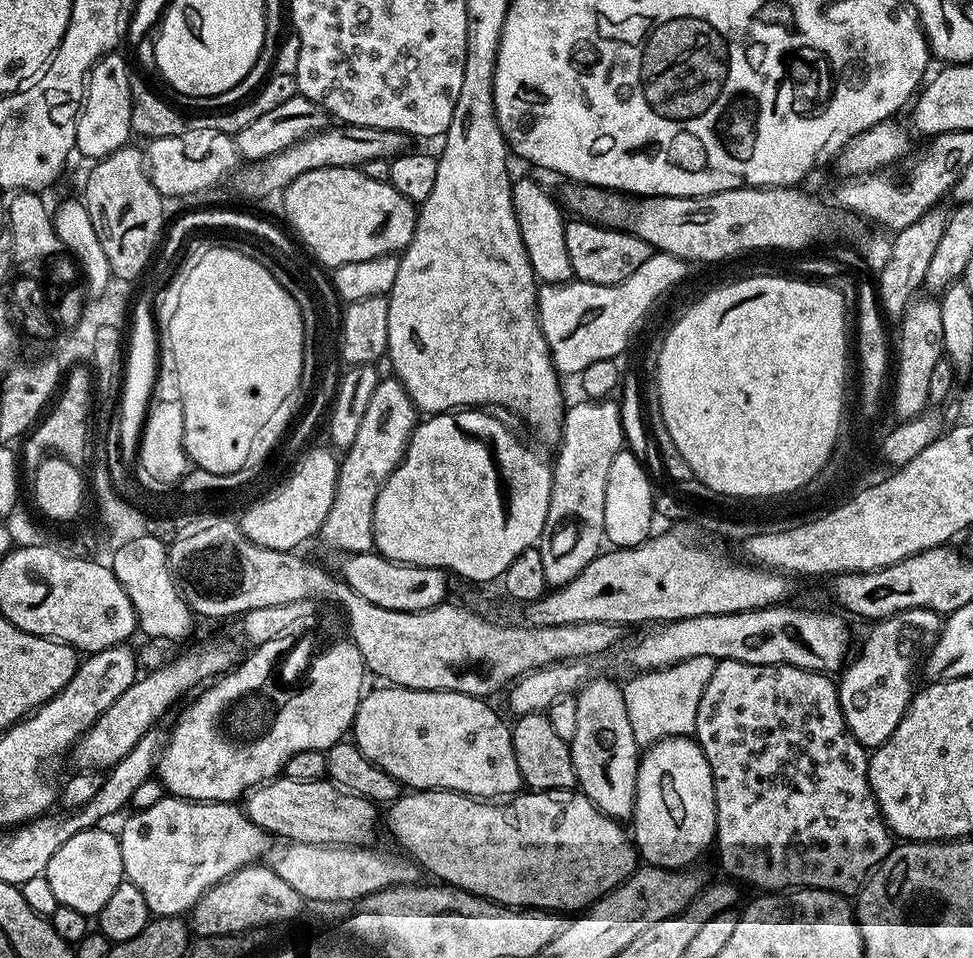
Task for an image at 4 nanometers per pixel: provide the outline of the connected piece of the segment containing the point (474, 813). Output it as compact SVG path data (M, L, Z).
M576 788L546 790L545 792L524 790L503 802L489 802L484 798L464 796L460 792L412 790L407 794L401 794L399 798L387 805L386 812L388 812L388 828L392 831L393 838L405 848L401 849L421 869L427 870L429 868L440 879L437 881L454 888L461 888L464 892L473 892L475 896L482 896L486 900L511 906L517 910L564 910L560 908L580 907L582 907L580 909L583 909L599 900L607 892L612 891L613 888L617 888L638 867L638 849L633 837L626 831L625 825L621 821L613 820L602 810L598 810L598 806L594 806L594 802L590 802L590 798Z

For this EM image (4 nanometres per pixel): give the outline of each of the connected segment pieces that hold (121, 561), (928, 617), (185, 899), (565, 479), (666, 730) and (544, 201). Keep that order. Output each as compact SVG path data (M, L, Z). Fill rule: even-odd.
M136 535L132 542L127 542L120 550L114 554L112 572L118 578L118 582L126 590L130 602L136 611L136 623L141 633L145 632L148 638L156 642L164 640L180 640L183 636L188 636L192 632L192 620L194 613L185 602L180 587L176 585L176 580L172 577L172 571L168 568L168 544L156 537Z
M929 608L902 610L875 621L865 634L860 649L857 652L855 649L854 655L845 663L838 676L840 705L846 726L866 750L875 750L894 734L914 695L912 683L916 680L916 672L918 676L918 669L928 649L939 638L941 627L941 613Z
M165 794L161 800L154 802L154 806L146 806L139 810L133 811L133 816L124 824L124 829L119 829L120 849L122 850L122 866L124 867L124 878L130 882L134 882L134 886L138 886L138 890L142 890L142 895L146 898L146 906L149 913L153 917L162 916L183 917L185 914L191 913L192 908L215 884L220 884L228 876L232 876L238 870L242 870L246 865L259 861L264 858L268 852L269 833L263 832L258 826L254 826L254 822L250 822L250 818L243 810L243 807L237 806L235 803L226 804L210 804L207 802L193 802L190 800L181 800L179 796Z
M580 398L577 404L567 405L558 441L560 454L552 464L550 506L546 510L546 522L538 541L542 570L546 573L549 586L574 582L574 578L590 566L594 557L600 555L605 543L606 482L610 478L614 454L626 448L624 416L614 401L612 398Z
M705 656L690 658L668 668L640 672L629 684L623 685L626 714L630 714L637 744L647 746L671 736L691 737L695 733L698 702L702 702L702 690L706 690L706 682L710 682L717 663L714 658Z
M517 179L512 185L512 201L514 214L518 218L518 230L522 234L522 242L537 281L546 284L568 283L573 275L570 254L566 254L566 216L561 205L557 201L556 205L551 194L536 180Z

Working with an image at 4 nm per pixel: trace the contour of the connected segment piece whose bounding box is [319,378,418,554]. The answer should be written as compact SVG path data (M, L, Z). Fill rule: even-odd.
M395 378L377 379L358 435L343 453L344 460L342 456L339 461L334 502L330 506L330 514L326 514L326 522L320 527L319 539L325 540L330 547L337 548L337 553L373 551L372 515L378 502L378 494L392 471L403 462L404 452L408 449L417 423L417 406L410 394L406 394L402 382Z

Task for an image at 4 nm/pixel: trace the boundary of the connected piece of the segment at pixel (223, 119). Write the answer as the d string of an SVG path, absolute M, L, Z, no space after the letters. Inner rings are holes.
M272 74L269 80L257 90L256 96L249 98L245 104L240 104L237 108L232 108L229 112L220 112L217 116L183 116L176 108L171 108L166 101L160 96L155 96L148 89L148 84L140 78L133 78L130 82L130 90L132 91L132 130L138 137L144 136L145 141L154 138L170 138L174 134L182 134L186 130L202 130L209 128L210 130L222 130L229 134L240 132L246 126L250 126L250 122L254 122L254 118L262 118L262 114L267 114L270 110L275 110L277 106L282 106L282 102L290 102L290 98L298 95L296 91L296 77L290 74Z

